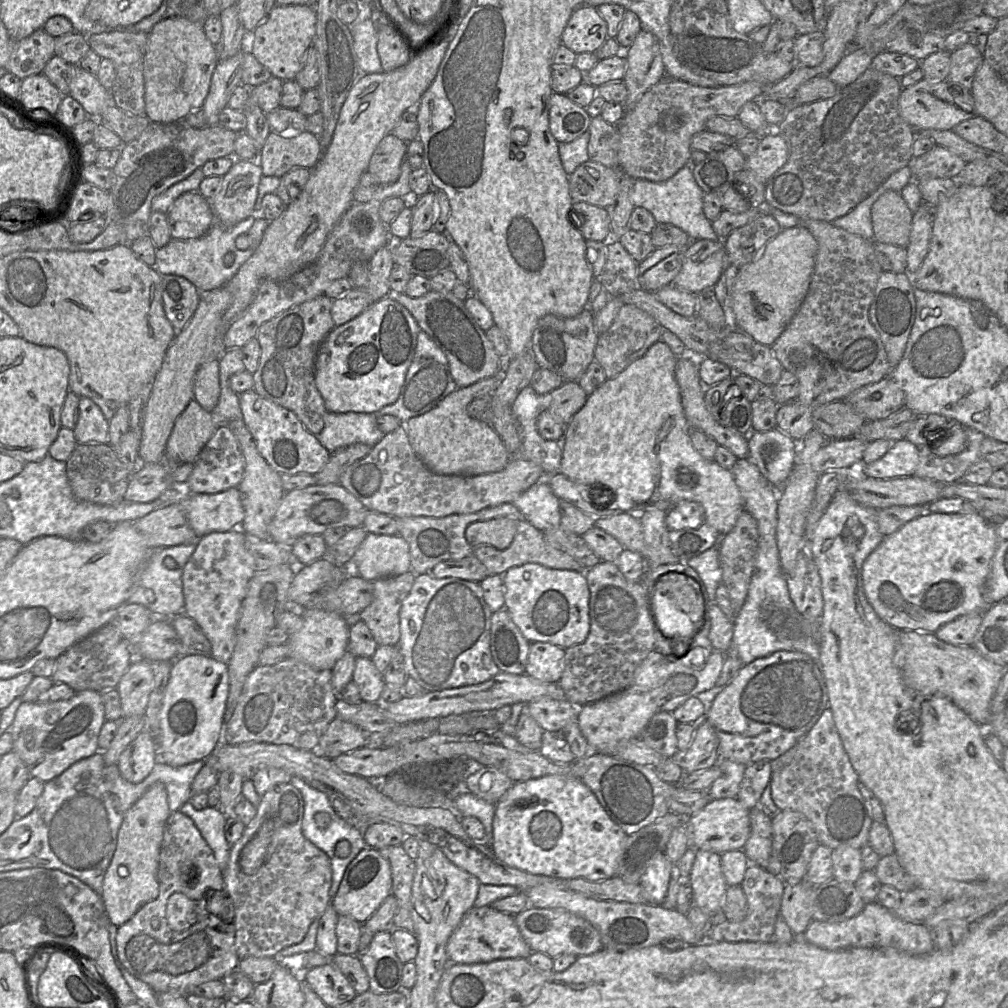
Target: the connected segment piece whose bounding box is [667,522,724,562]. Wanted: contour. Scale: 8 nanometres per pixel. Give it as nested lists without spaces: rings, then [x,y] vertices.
[[[706,522],[698,528],[668,529],[667,534],[671,550],[680,562],[687,562],[690,558],[717,545],[721,536],[724,536]]]

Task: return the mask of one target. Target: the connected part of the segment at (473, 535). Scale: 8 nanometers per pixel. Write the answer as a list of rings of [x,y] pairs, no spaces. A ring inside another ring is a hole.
[[[507,517],[474,522],[466,529],[466,539],[471,545],[487,544],[500,550],[511,544],[515,534],[515,520]]]

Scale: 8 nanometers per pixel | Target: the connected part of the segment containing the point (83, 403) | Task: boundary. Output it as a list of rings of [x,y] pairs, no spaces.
[[[80,396],[79,417],[73,429],[78,443],[108,443],[109,420],[90,398]]]

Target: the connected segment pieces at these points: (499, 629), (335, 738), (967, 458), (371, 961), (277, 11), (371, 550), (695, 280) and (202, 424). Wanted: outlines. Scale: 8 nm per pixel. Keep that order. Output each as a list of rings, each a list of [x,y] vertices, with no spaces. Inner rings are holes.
[[[505,605],[492,613],[490,651],[501,672],[525,674],[530,643],[513,622]]]
[[[335,717],[321,736],[317,749],[311,751],[318,756],[334,759],[368,743],[369,735],[362,729]]]
[[[949,420],[947,425],[941,430],[937,430],[936,433],[941,437],[937,439],[937,435],[935,435],[931,444],[929,442],[926,446],[919,447],[919,462],[914,476],[942,484],[960,481],[966,470],[981,459],[980,446],[986,437],[981,432],[964,426],[956,420]],[[953,430],[963,432],[964,449],[955,455],[937,457],[933,452],[934,449],[938,449]]]
[[[377,932],[368,949],[358,954],[370,983],[370,991],[379,994],[401,990],[404,964],[398,958],[391,932]]]
[[[275,5],[268,16],[249,34],[248,50],[274,77],[293,80],[303,68],[306,53],[312,45],[316,31],[314,6]]]
[[[368,533],[348,569],[368,581],[403,574],[411,570],[409,544],[400,535]]]
[[[694,240],[689,243],[682,268],[671,285],[698,294],[705,288],[714,287],[727,267],[723,240]]]
[[[192,399],[174,424],[165,455],[174,463],[193,463],[216,428],[212,413]]]

